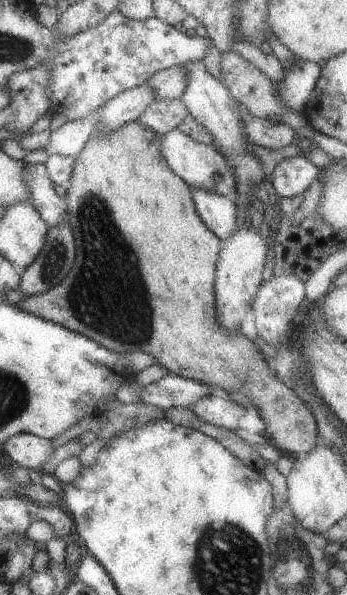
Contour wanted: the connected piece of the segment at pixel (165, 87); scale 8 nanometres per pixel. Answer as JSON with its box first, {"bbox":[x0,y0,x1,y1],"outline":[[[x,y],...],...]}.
{"bbox":[143,65,187,102],"outline":[[[177,65],[155,72],[143,84],[151,90],[153,100],[171,102],[171,100],[177,100],[181,97],[185,91],[187,80],[185,80],[183,68]]]}

